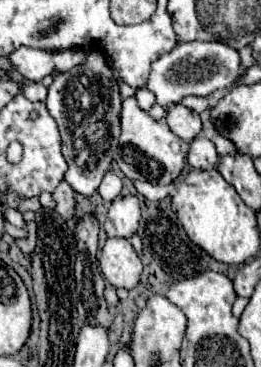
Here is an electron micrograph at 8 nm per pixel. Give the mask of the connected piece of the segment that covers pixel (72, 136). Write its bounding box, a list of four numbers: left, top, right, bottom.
[45,53,121,195]

